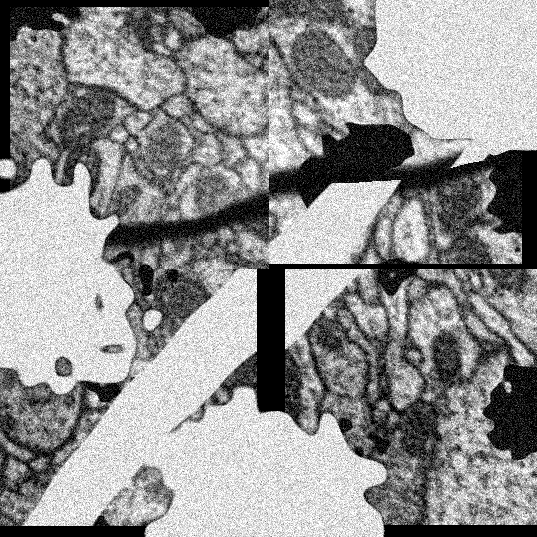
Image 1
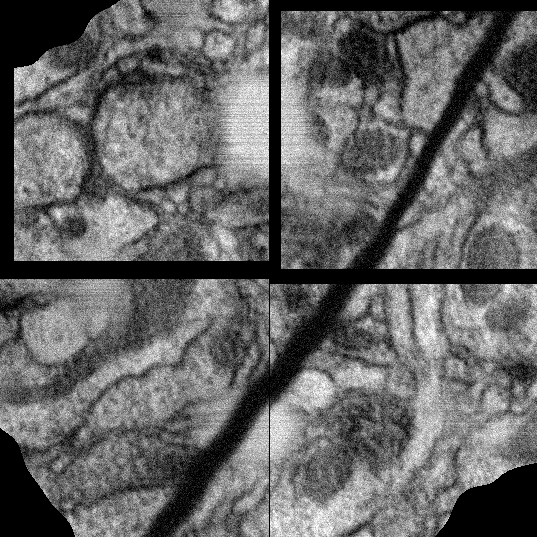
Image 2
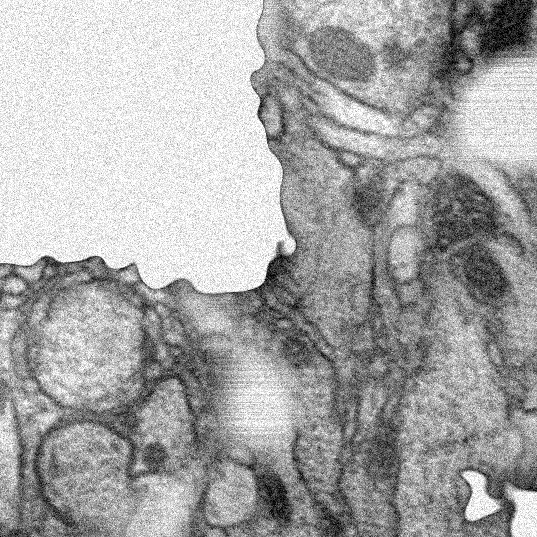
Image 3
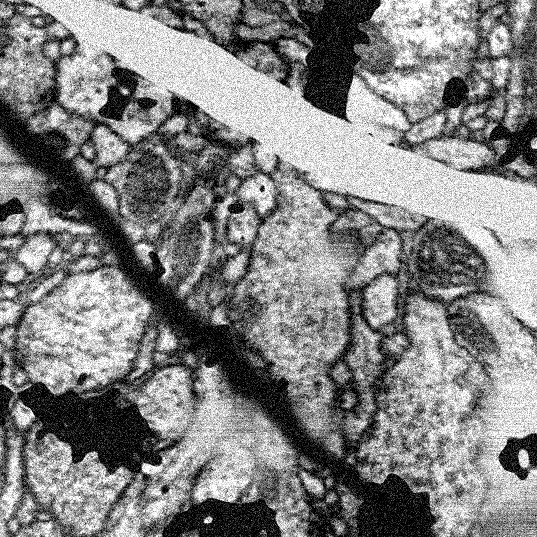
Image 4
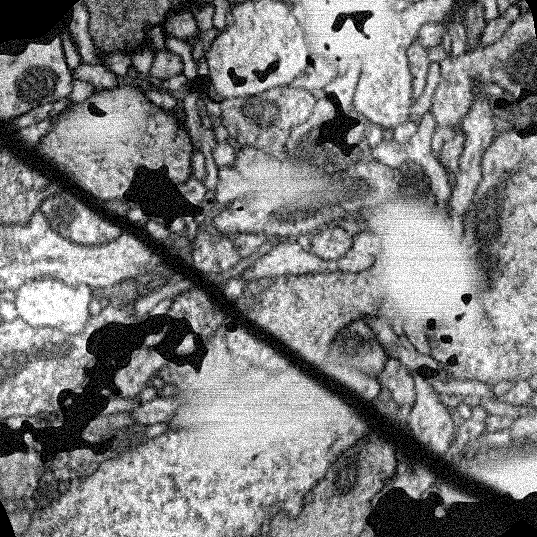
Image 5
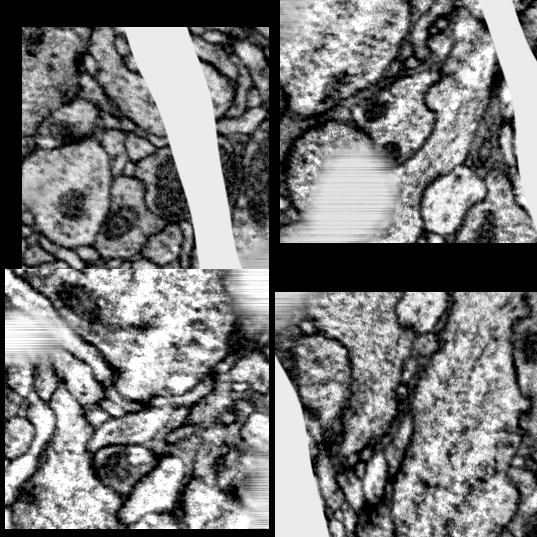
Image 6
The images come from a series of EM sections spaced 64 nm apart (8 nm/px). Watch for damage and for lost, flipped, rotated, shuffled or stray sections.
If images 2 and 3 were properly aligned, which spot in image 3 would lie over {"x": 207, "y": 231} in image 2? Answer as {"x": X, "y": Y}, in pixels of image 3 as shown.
{"x": 201, "y": 338}

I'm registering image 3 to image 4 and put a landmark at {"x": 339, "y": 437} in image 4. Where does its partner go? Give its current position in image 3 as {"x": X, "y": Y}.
{"x": 373, "y": 406}

